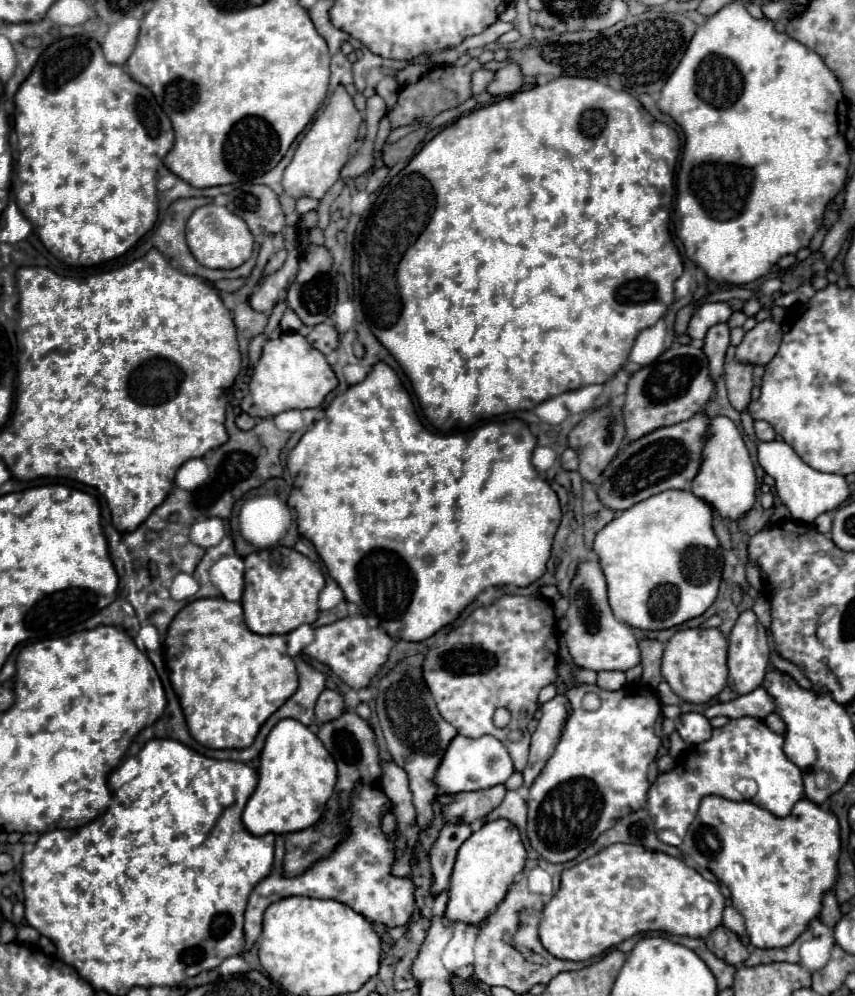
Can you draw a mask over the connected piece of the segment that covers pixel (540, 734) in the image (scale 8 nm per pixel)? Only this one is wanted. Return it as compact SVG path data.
M565 694L556 695L554 699L546 701L540 705L542 717L536 727L536 731L530 737L530 755L528 755L528 765L522 771L524 777L524 787L530 787L532 781L540 775L544 769L548 757L552 757L556 741L560 739L564 721L570 711L570 703Z

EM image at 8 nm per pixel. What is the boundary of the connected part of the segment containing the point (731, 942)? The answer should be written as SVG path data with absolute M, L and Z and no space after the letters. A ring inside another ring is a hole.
M724 925L716 927L710 933L710 937L706 939L706 945L716 957L720 957L722 961L726 961L734 967L740 967L748 959L748 949L740 943L738 935L734 931L726 929Z

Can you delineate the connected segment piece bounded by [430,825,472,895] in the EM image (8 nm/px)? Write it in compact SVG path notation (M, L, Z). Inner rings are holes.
M444 825L442 827L436 843L430 849L430 867L434 873L434 883L430 887L432 895L438 895L448 887L456 853L470 835L472 835L470 825Z

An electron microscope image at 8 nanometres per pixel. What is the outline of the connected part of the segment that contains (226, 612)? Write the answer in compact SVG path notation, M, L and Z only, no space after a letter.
M214 597L214 599L196 599L192 603L188 603L184 609L180 609L180 613L172 619L172 623L168 627L168 633L166 633L166 639L164 639L164 657L166 657L166 665L170 669L172 687L174 687L176 695L178 695L178 699L180 699L180 705L182 705L182 711L184 711L184 717L186 717L188 729L190 729L190 735L200 745L210 747L210 749L246 749L246 747L250 747L254 743L254 737L256 737L258 729L262 727L262 723L276 709L280 709L280 705L284 705L284 701L298 689L296 665L292 661L292 657L288 655L288 651L286 651L286 639L282 641L282 635L256 635L256 633L252 633L246 627L246 623L244 623L242 605L234 603L234 601L224 601L220 597Z

